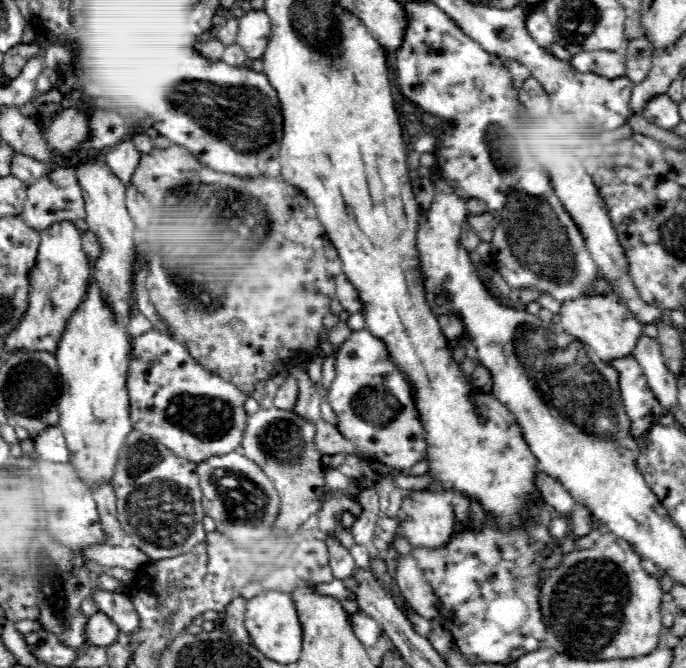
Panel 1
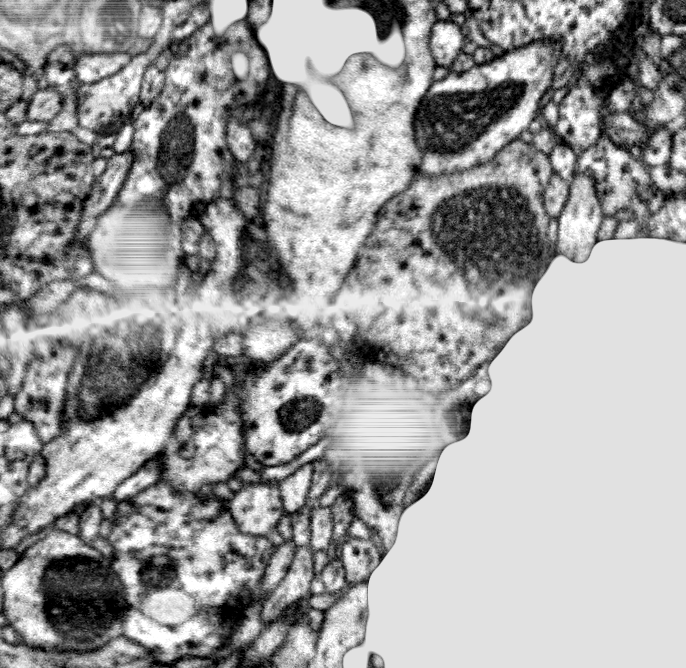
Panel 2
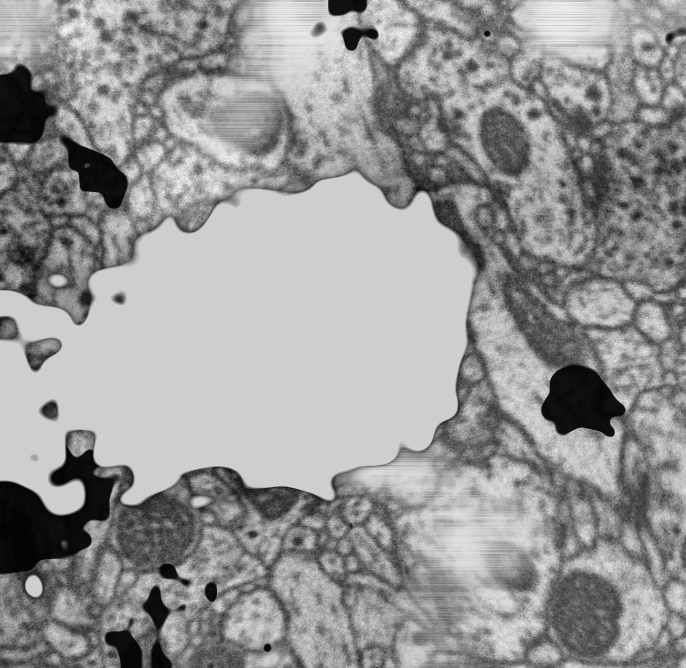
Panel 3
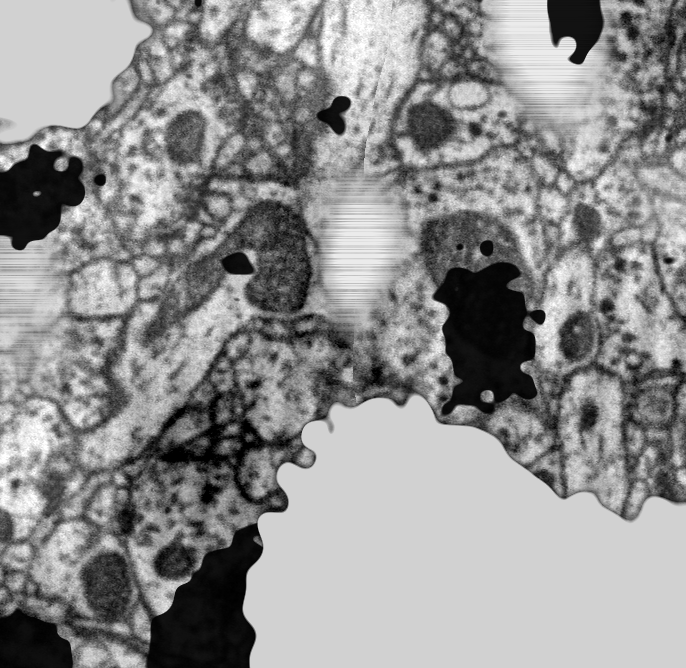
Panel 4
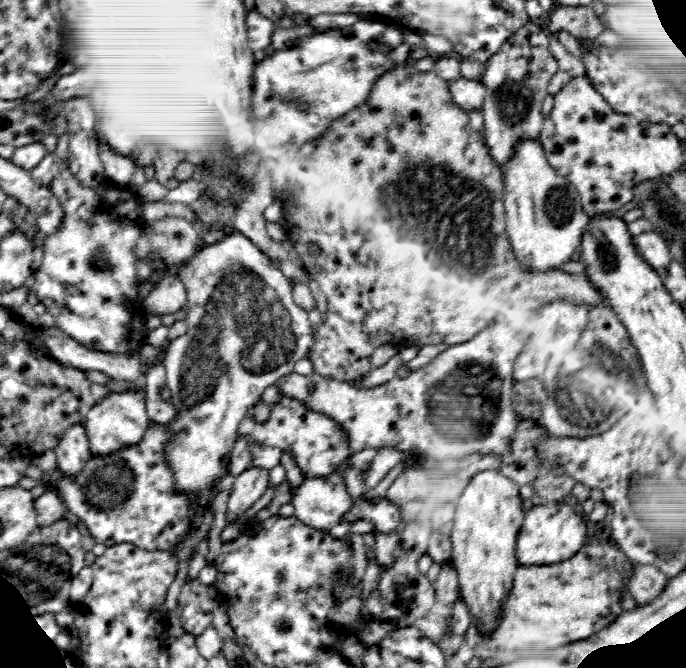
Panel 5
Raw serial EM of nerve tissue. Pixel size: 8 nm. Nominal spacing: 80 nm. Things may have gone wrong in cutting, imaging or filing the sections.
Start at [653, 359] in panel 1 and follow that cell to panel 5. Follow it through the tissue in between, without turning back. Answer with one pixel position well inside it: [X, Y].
[73, 448]

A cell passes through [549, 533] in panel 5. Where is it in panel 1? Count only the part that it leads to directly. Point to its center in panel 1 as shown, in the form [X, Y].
[274, 629]

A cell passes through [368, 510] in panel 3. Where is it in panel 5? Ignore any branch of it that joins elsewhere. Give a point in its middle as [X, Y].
[411, 483]

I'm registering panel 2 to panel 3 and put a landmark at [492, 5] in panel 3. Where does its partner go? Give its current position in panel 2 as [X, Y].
[178, 8]

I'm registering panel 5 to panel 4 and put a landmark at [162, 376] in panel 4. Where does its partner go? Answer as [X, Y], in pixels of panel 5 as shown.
[199, 476]

